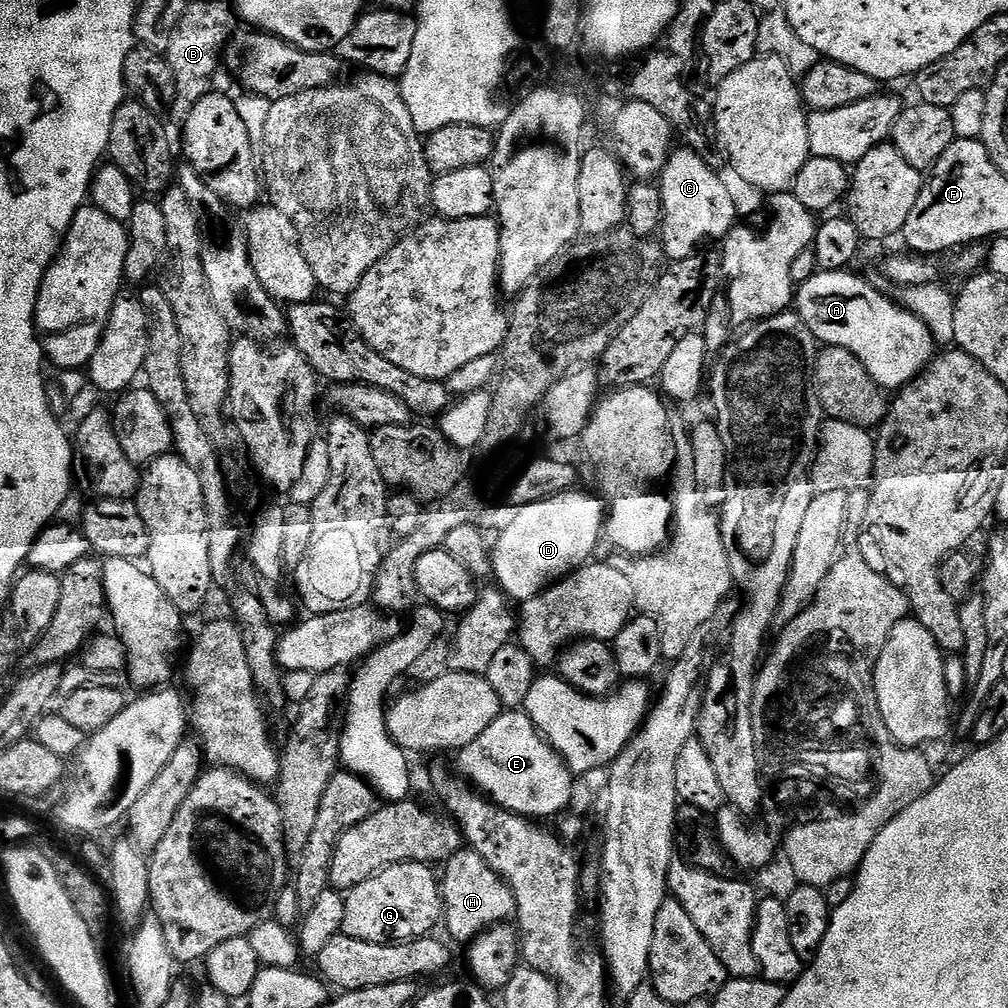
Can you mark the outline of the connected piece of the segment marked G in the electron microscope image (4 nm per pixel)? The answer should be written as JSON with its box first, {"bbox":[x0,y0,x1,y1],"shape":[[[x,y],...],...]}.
{"bbox":[342,864,442,944],"shape":[[[395,864],[382,870],[377,876],[366,878],[358,886],[347,889],[344,896],[344,925],[342,932],[350,938],[362,942],[380,944],[398,944],[405,940],[427,937],[432,927],[439,925],[442,920],[442,901],[438,876],[426,864]]]}

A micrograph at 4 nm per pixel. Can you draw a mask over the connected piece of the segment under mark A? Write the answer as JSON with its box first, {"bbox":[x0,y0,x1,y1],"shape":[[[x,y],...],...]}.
{"bbox":[794,270,934,390],"shape":[[[852,270],[842,272],[817,271],[815,276],[799,285],[794,292],[794,311],[805,326],[807,335],[821,340],[821,345],[830,348],[850,350],[854,358],[866,366],[866,370],[874,378],[881,389],[899,390],[906,384],[911,384],[934,359],[934,341],[932,332],[918,317],[905,307],[898,308],[894,301],[887,300],[880,292],[875,292],[866,281],[855,276]]]}

